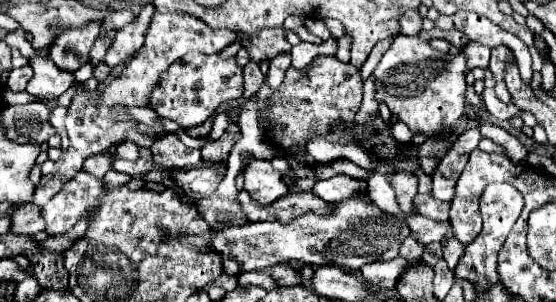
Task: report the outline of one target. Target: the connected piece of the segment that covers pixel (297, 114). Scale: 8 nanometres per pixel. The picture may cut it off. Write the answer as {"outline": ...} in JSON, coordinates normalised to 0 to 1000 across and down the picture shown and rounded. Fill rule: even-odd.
{"outline":[[[570,185],[556,205],[556,219],[541,232],[520,219],[509,278],[498,298],[491,298],[480,272],[473,272],[469,291],[459,305],[459,318],[462,318],[462,384],[473,391],[480,377],[477,391],[480,464],[487,470],[487,483],[527,483],[534,503],[552,510],[556,457],[577,450],[599,477],[642,477],[678,530],[743,530],[750,543],[746,583],[754,596],[754,629],[743,656],[746,702],[790,735],[808,735],[808,675],[775,649],[775,583],[768,583],[757,563],[754,517],[739,503],[739,483],[718,477],[707,457],[703,424],[689,404],[682,377],[667,384],[660,411],[638,404],[638,377],[649,351],[649,318],[653,318],[653,265],[646,232],[638,232],[631,212],[610,205],[603,185]],[[480,331],[487,331],[484,358],[477,351]],[[603,417],[613,424],[610,450],[599,444]]]}

